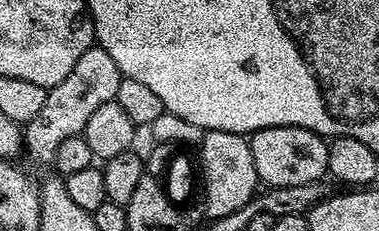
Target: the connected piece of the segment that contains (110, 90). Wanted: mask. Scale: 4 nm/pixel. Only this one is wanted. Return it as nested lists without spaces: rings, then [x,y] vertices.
[[[99,46],[83,50],[83,55],[79,57],[79,62],[75,62],[71,74],[67,74],[67,78],[63,78],[63,82],[59,82],[54,88],[48,89],[43,110],[39,110],[39,114],[35,114],[35,118],[31,118],[31,122],[24,125],[24,147],[33,151],[33,156],[39,163],[52,165],[55,150],[59,150],[59,145],[66,138],[82,135],[91,114],[95,114],[95,110],[103,106],[103,102],[116,100],[122,78],[119,66],[115,66],[107,50]]]

